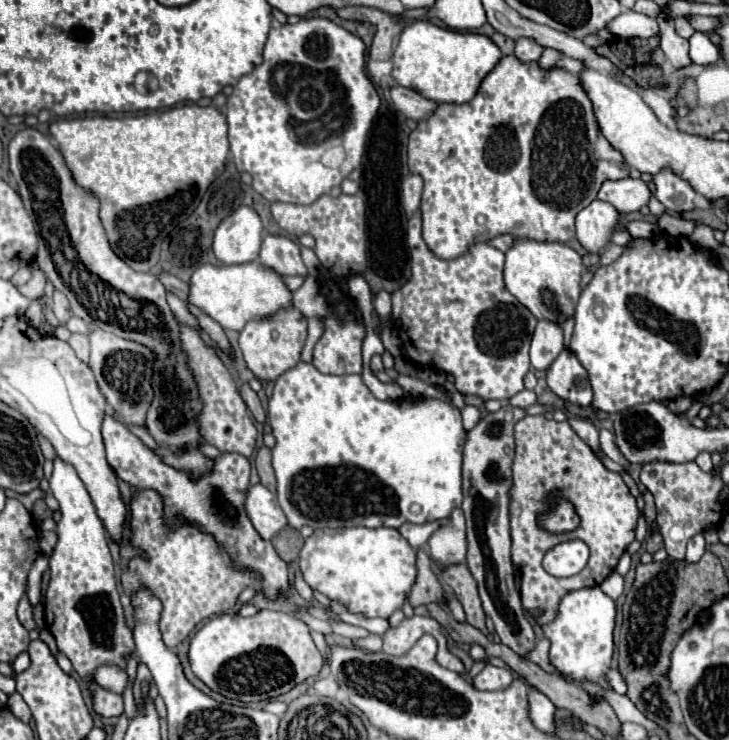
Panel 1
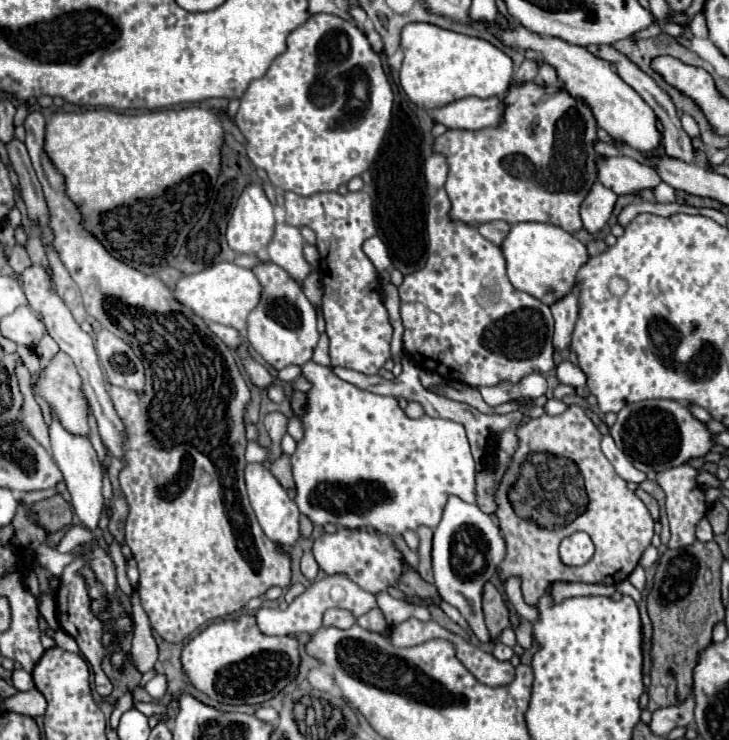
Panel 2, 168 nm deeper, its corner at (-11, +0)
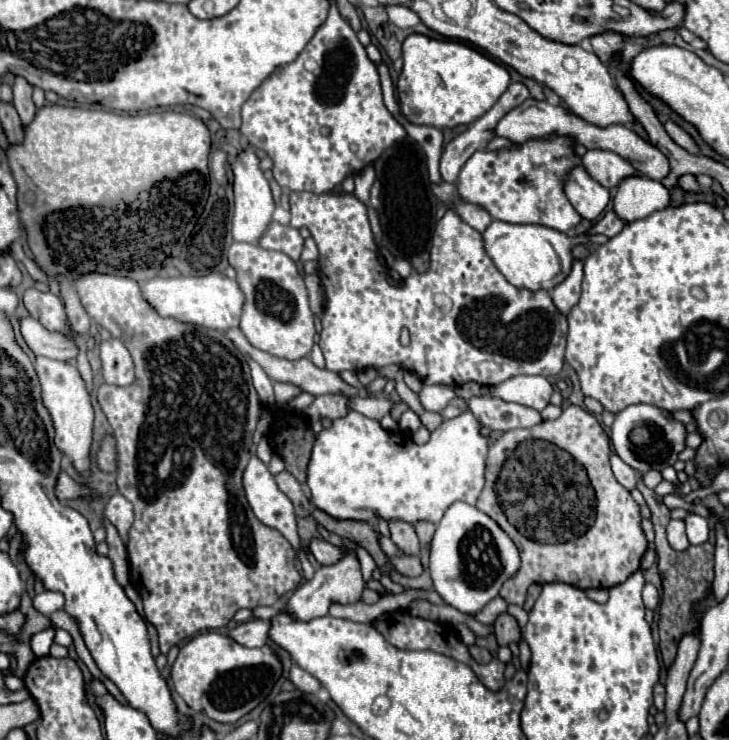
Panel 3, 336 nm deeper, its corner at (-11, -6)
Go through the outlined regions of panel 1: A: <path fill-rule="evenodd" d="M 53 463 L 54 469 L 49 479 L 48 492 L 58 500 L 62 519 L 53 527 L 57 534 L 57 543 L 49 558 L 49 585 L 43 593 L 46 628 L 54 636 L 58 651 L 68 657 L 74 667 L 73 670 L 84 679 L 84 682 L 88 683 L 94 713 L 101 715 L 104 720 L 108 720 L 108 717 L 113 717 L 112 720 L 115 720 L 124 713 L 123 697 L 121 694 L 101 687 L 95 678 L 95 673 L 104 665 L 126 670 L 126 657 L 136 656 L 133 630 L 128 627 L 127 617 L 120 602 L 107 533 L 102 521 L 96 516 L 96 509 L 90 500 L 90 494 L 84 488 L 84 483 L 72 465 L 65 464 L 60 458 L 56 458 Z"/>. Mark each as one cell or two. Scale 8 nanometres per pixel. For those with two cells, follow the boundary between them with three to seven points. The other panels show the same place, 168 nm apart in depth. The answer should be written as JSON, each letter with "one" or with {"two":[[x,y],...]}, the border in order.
{"A":"one"}

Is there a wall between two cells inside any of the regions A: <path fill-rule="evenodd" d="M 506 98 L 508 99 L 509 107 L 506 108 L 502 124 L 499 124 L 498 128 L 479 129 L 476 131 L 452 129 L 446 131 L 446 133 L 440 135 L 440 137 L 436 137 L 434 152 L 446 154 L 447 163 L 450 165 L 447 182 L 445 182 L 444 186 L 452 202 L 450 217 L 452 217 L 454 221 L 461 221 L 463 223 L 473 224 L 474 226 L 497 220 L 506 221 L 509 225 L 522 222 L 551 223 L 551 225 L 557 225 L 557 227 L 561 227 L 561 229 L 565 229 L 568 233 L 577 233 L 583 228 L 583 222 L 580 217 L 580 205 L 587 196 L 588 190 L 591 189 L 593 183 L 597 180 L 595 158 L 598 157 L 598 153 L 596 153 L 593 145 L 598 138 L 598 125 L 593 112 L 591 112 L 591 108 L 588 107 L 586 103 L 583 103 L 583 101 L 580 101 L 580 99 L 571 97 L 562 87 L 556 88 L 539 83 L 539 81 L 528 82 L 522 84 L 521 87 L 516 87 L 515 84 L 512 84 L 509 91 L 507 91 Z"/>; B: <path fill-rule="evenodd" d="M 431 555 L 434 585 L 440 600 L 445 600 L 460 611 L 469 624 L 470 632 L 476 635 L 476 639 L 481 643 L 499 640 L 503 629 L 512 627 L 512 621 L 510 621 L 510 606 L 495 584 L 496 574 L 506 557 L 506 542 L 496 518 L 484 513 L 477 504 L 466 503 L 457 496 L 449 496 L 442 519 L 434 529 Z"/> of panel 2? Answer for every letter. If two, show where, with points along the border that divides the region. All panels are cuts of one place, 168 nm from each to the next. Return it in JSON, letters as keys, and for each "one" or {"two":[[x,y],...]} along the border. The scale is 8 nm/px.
{"A":"one","B":{"two":[[494,581],[488,581],[483,586],[481,598],[481,610],[490,639]]}}

